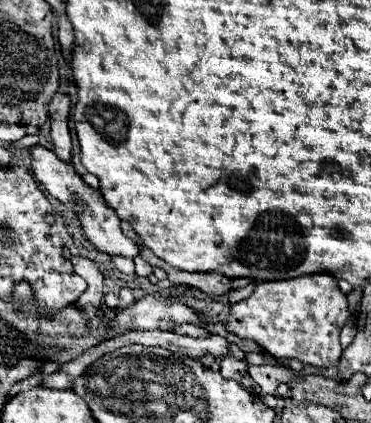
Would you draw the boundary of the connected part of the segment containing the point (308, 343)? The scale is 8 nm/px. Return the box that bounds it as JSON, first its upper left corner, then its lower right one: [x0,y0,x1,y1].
[225,275,351,367]

